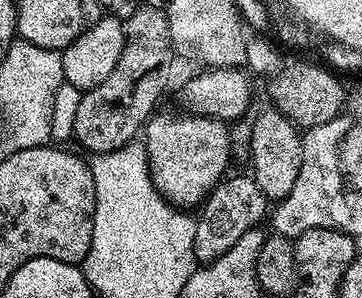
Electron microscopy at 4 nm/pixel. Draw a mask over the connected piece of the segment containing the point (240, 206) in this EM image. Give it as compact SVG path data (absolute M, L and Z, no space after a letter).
M251 175L231 176L221 180L208 193L199 209L199 211L201 210L200 216L195 217L194 250L197 261L204 266L211 264L222 254L226 254L226 250L230 250L230 246L234 246L234 242L238 242L238 238L242 238L242 234L257 227L261 223L259 220L263 216L265 219L270 212L270 201L262 194L262 190L258 190Z

